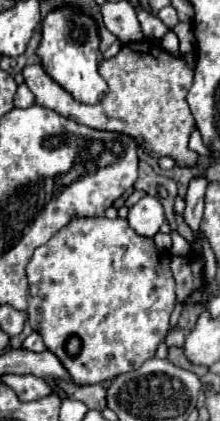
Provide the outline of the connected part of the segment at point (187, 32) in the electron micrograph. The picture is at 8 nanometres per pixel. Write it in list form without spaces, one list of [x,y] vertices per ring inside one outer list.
[[[179,22],[177,26],[171,28],[177,38],[179,38],[179,52],[181,54],[195,54],[195,34],[193,34],[193,28],[191,24],[183,24]]]

